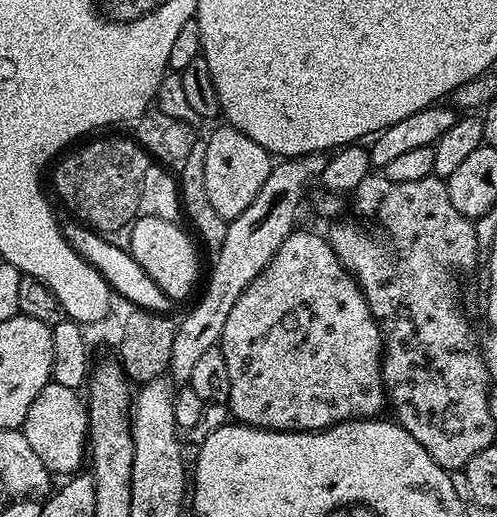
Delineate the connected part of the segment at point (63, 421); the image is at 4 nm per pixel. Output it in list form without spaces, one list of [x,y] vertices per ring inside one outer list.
[[[53,380],[48,381],[47,386],[41,391],[41,395],[37,395],[37,399],[33,399],[33,407],[29,407],[29,415],[21,426],[21,431],[25,435],[25,439],[29,439],[29,447],[33,447],[33,451],[37,451],[37,456],[40,457],[41,463],[45,463],[45,467],[51,474],[67,473],[63,475],[71,475],[78,470],[75,468],[82,461],[84,464],[85,450],[89,445],[87,407],[84,398],[76,390],[69,387],[61,387],[61,383]]]

